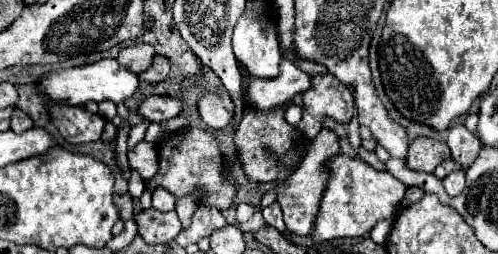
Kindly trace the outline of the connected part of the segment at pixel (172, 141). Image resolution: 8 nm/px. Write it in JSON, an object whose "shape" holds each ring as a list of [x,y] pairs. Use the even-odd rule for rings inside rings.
{"shape":[[[190,128],[188,134],[172,134],[158,148],[158,156],[160,156],[160,170],[152,180],[146,182],[152,190],[156,186],[162,186],[168,192],[172,192],[174,196],[184,196],[192,188],[200,186],[206,190],[206,200],[204,200],[206,206],[214,206],[214,208],[222,210],[232,204],[232,198],[236,194],[234,178],[220,176],[220,162],[222,162],[224,154],[222,154],[220,146],[216,144],[216,140],[212,138],[212,134],[202,132],[198,128]]]}

